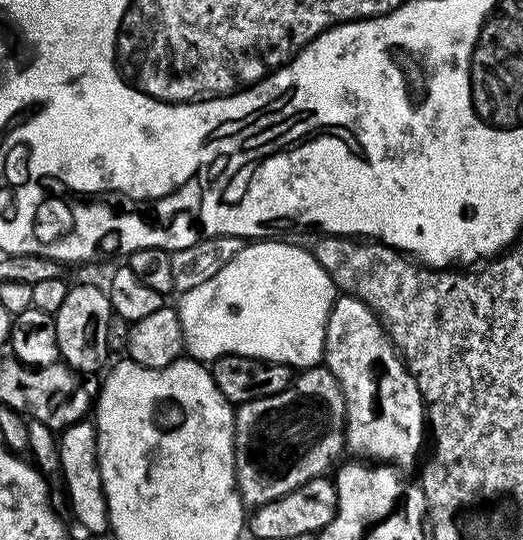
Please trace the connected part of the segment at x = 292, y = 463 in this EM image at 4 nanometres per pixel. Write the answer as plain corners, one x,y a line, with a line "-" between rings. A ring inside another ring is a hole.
323,365
301,374
287,390
235,407
236,487
245,507
270,504
270,500
278,500
302,488
302,484
327,475
341,461
340,453
345,453
348,417
340,381

